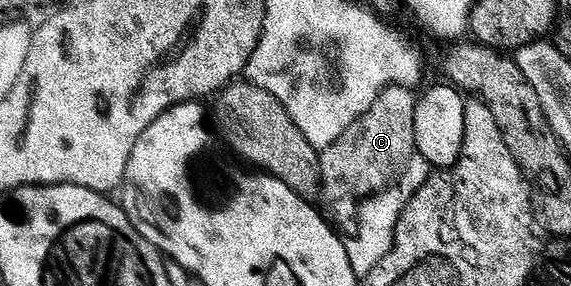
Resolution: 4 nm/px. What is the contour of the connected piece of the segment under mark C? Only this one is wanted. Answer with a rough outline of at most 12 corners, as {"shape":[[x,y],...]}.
{"shape":[[388,86],[320,154],[320,206],[353,227],[414,158],[418,98]]}

